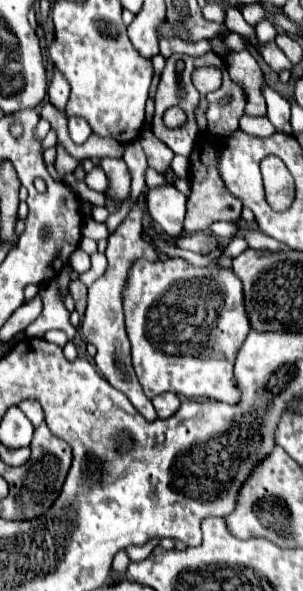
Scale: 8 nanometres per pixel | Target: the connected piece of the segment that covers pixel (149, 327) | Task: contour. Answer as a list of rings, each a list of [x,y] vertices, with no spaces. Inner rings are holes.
[[[138,258],[138,262],[130,266],[122,300],[126,331],[132,344],[132,365],[148,398],[162,392],[174,392],[188,398],[206,396],[222,402],[238,402],[240,392],[234,386],[232,366],[240,344],[250,332],[250,322],[242,304],[242,282],[232,274],[232,270],[220,270],[214,266],[196,268],[182,258],[158,262]]]

